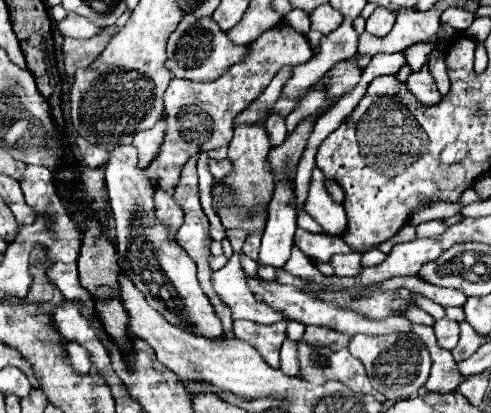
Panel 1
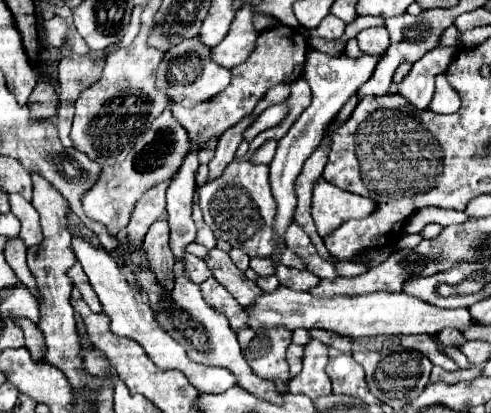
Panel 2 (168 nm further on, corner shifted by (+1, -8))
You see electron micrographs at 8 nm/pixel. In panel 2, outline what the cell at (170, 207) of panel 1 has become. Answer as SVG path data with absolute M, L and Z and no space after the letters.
M160 218L150 226L142 248L146 252L146 268L156 274L156 280L160 286L172 290L176 258L168 246L168 236L170 236L168 222L166 218Z

